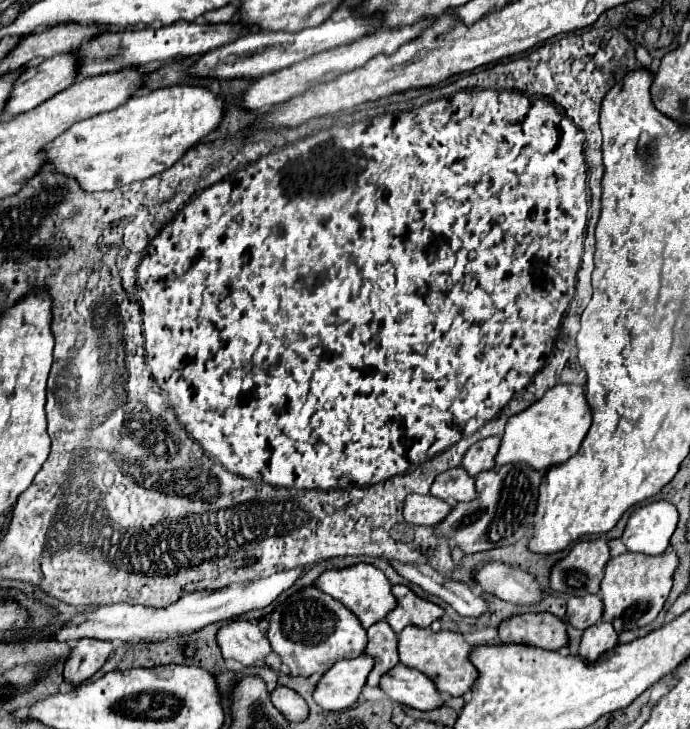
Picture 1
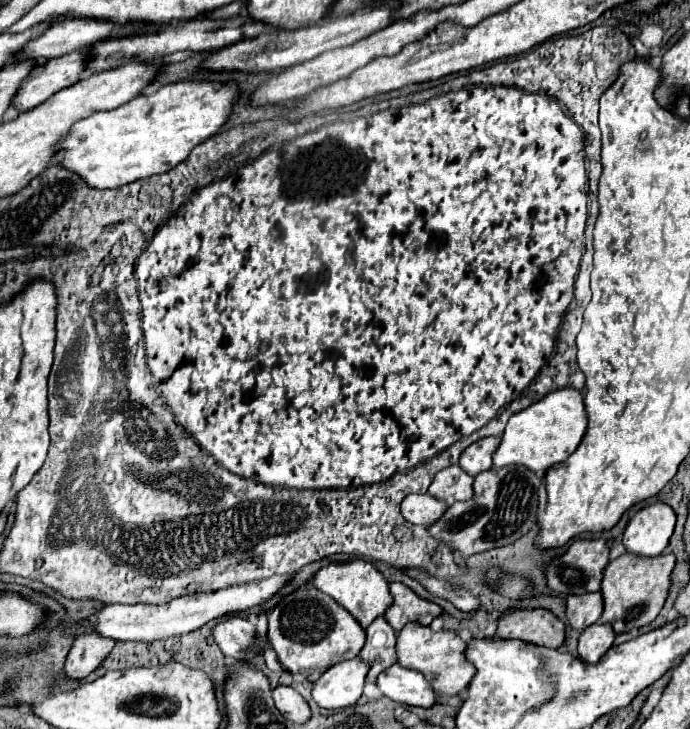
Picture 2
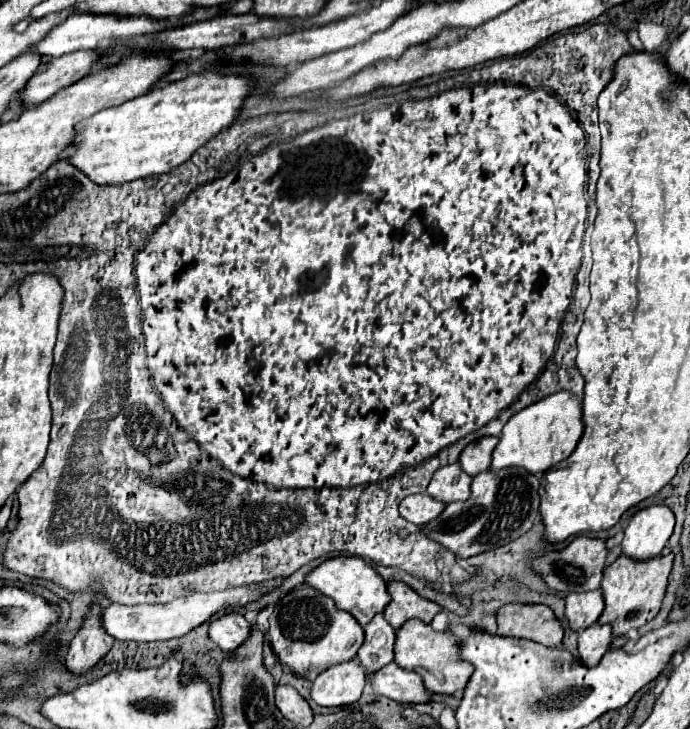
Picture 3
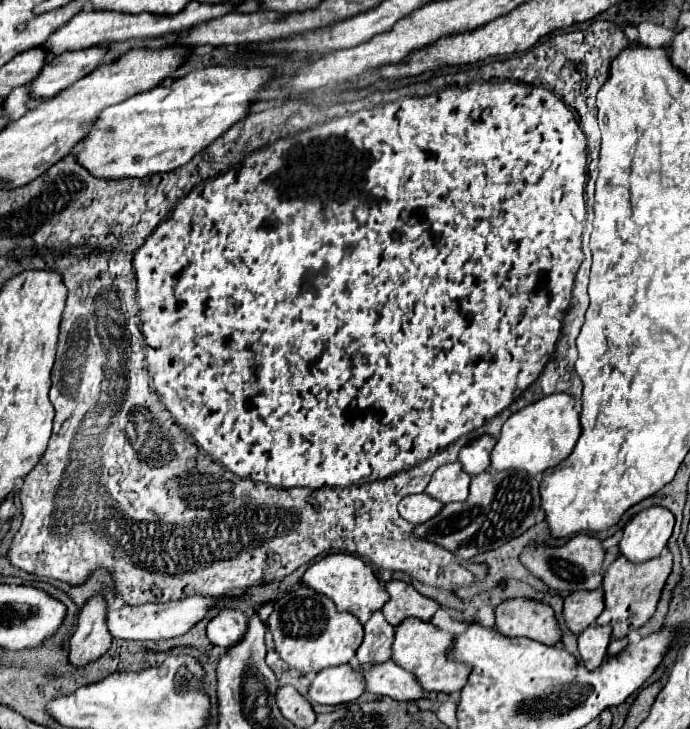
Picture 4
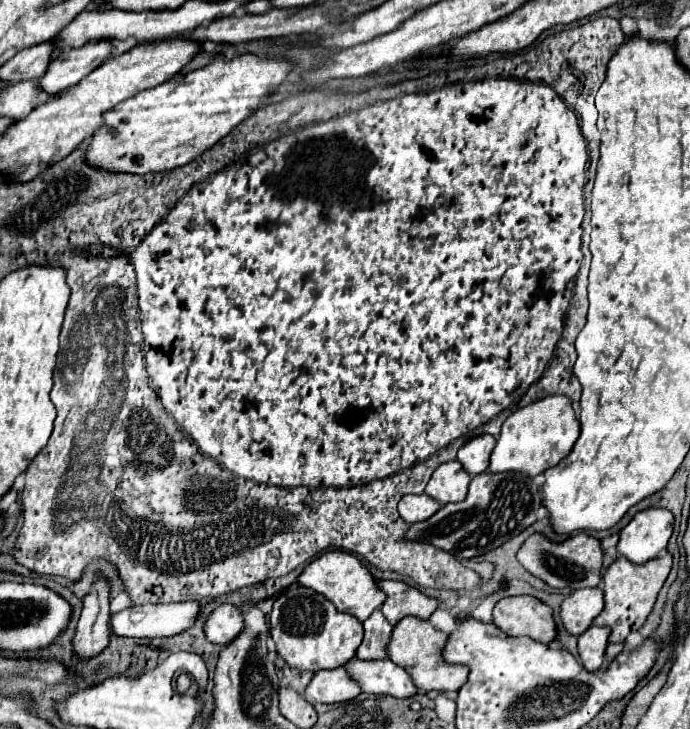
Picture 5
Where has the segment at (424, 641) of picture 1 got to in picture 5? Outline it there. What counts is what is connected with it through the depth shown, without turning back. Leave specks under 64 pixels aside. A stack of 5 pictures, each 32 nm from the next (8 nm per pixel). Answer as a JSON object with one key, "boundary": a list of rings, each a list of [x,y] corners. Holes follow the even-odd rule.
{"boundary":[[[414,616],[402,618],[394,630],[392,630],[392,644],[388,644],[388,658],[402,666],[410,676],[416,688],[420,690],[458,690],[468,676],[466,666],[456,666],[456,664],[446,664],[440,656],[442,648],[446,642],[446,634],[436,630],[428,620],[420,620]]]}

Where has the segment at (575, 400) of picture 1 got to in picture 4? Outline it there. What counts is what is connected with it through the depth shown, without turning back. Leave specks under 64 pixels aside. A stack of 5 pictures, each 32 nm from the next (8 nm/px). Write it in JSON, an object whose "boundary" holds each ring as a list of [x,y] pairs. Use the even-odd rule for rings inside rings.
{"boundary":[[[552,394],[534,404],[514,412],[502,426],[502,434],[492,450],[492,472],[502,470],[524,470],[536,476],[560,460],[564,460],[580,436],[580,418],[574,410],[574,398],[568,394]]]}

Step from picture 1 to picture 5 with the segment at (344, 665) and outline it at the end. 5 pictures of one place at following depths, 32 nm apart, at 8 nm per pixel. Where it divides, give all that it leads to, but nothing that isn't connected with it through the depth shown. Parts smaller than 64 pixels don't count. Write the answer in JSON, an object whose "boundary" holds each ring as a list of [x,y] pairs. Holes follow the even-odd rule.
{"boundary":[[[334,668],[334,670],[320,670],[314,674],[310,684],[306,686],[304,698],[310,704],[324,702],[324,704],[334,704],[334,702],[346,702],[352,700],[360,694],[360,686],[350,680],[344,668]]]}

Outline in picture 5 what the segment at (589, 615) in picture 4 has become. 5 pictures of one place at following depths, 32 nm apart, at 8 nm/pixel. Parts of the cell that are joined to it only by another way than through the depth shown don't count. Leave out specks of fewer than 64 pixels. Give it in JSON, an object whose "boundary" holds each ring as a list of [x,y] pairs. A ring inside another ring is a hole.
{"boundary":[[[596,586],[574,590],[570,596],[564,598],[560,606],[560,618],[564,628],[572,636],[580,636],[592,626],[592,620],[602,612],[602,608],[604,608],[602,588]]]}

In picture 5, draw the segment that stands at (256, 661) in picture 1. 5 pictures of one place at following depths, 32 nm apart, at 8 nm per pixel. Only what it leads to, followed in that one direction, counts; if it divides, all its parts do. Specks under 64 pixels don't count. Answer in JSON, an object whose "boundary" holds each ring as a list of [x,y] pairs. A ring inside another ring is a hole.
{"boundary":[[[222,602],[214,608],[214,612],[206,618],[206,624],[204,624],[204,632],[206,632],[206,638],[214,644],[228,644],[230,640],[234,640],[240,630],[242,630],[242,614],[236,606],[228,604],[228,602]]]}

